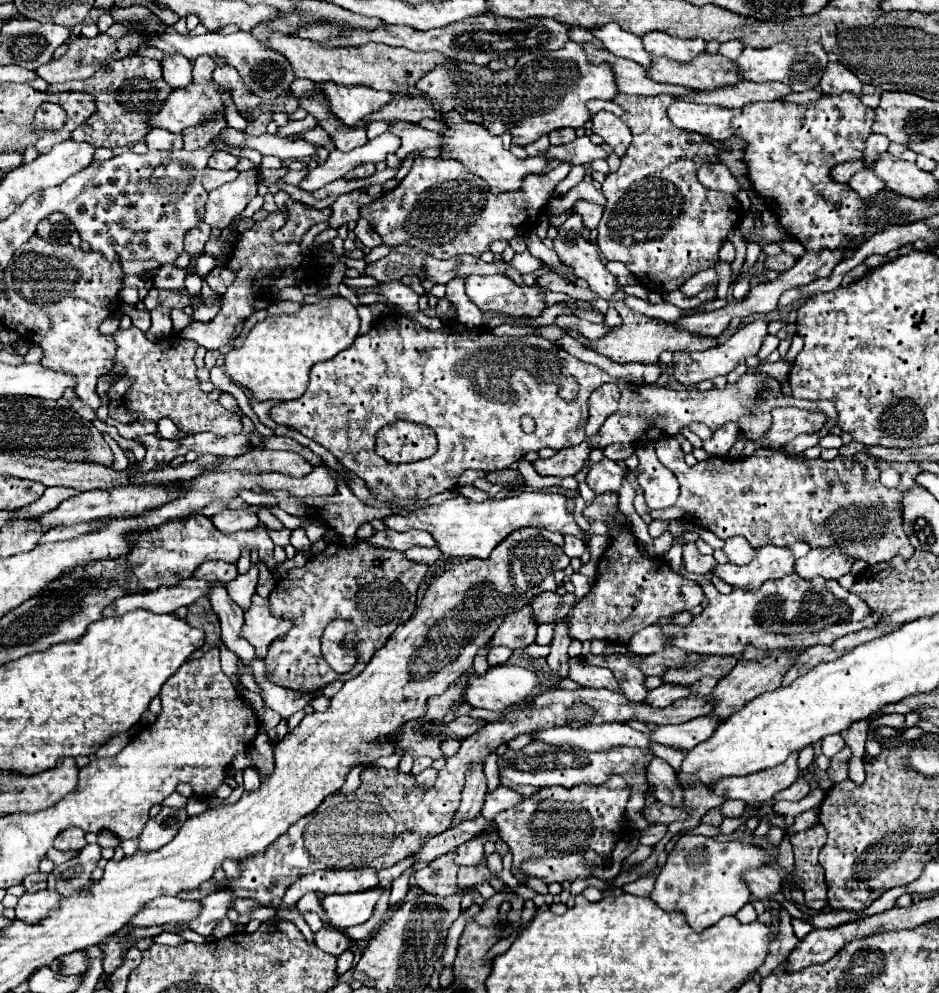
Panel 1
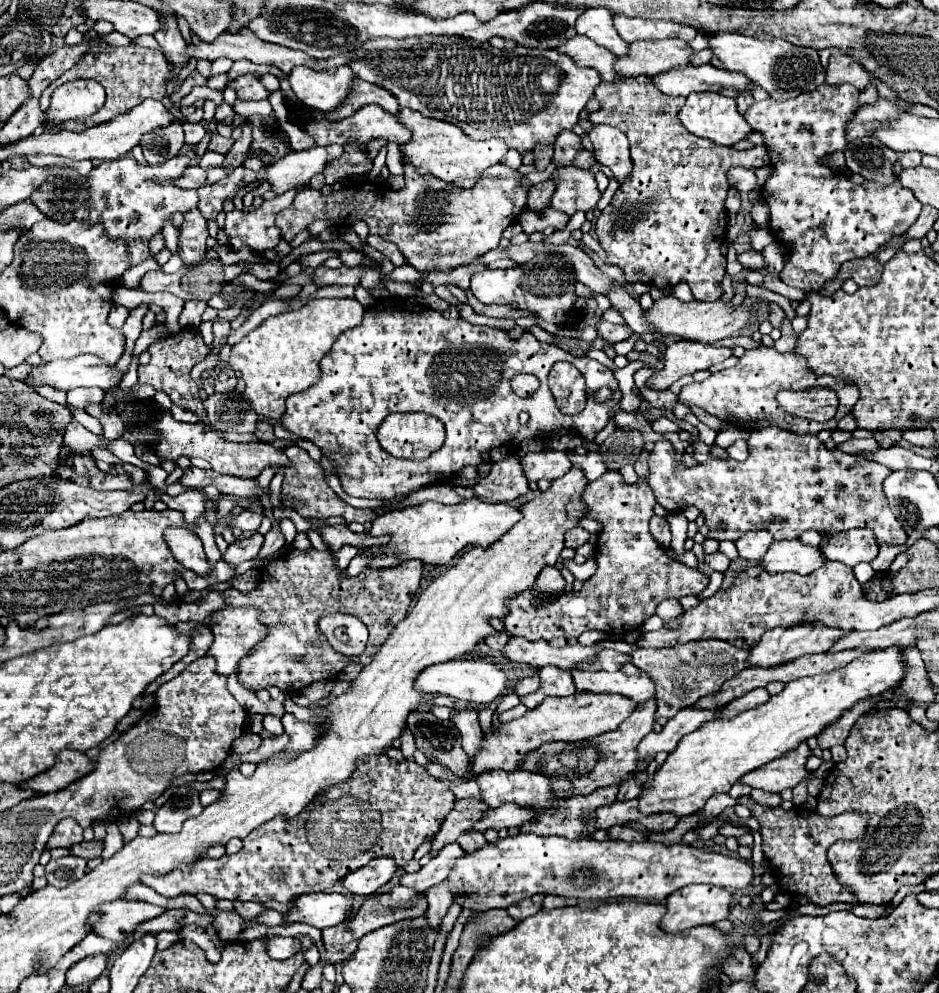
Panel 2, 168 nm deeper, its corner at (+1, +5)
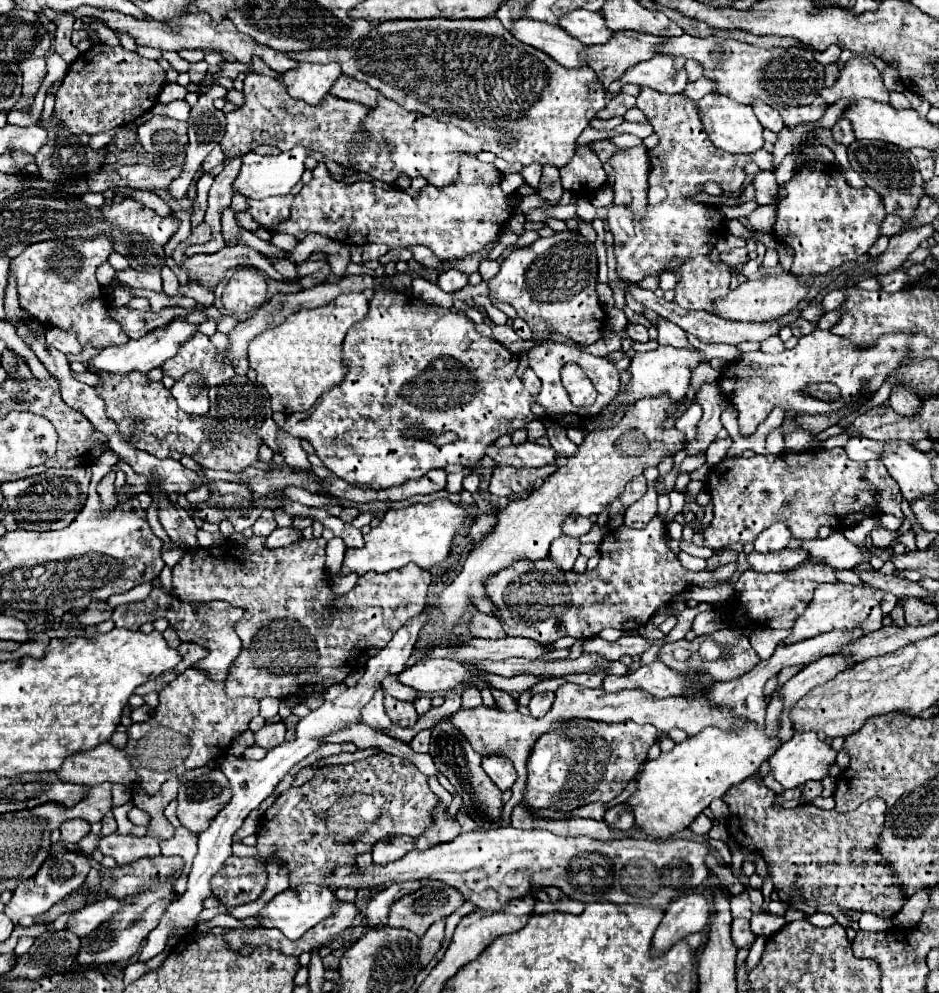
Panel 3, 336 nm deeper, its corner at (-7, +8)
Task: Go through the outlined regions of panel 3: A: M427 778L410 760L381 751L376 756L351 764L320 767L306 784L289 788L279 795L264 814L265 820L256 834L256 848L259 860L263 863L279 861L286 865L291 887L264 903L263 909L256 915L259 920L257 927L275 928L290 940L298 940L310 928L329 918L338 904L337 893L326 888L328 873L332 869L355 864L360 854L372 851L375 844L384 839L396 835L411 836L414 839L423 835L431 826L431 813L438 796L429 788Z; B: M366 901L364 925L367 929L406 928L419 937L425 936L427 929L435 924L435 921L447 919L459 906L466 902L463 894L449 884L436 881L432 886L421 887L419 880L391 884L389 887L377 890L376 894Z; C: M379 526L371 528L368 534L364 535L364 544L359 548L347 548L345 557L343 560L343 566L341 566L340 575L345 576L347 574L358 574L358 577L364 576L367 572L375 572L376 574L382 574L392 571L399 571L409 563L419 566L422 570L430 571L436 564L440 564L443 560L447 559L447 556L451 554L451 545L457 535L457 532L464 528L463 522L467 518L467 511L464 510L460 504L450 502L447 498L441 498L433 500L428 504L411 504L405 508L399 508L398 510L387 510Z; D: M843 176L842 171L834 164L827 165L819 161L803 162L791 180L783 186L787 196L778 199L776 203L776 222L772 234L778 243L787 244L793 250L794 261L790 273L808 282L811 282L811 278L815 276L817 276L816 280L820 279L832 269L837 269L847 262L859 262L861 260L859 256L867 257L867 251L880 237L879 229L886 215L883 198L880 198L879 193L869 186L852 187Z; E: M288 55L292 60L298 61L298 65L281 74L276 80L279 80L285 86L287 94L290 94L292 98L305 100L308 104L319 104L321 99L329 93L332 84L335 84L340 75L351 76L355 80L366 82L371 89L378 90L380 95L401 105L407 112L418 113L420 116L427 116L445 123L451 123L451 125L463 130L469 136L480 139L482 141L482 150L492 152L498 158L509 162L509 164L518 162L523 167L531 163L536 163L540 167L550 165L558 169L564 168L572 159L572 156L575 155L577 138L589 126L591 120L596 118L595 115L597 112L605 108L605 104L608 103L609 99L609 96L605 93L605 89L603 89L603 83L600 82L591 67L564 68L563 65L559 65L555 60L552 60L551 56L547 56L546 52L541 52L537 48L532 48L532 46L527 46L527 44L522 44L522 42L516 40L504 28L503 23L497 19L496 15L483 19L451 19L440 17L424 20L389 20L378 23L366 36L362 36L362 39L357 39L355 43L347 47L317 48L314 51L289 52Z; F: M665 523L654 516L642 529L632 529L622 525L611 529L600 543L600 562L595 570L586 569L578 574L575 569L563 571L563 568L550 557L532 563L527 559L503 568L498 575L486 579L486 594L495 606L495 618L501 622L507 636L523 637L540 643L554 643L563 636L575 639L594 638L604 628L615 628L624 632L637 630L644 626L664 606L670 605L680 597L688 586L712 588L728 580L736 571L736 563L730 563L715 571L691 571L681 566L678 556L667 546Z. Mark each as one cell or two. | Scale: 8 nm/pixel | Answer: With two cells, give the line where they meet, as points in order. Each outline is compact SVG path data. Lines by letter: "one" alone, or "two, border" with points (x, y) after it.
A: two, border (325, 885), (307, 882), (291, 887)
B: two, border (420, 887), (415, 891), (402, 895), (390, 907), (389, 915), (386, 919), (388, 926)
C: one
D: one
E: two, border (298, 63), (300, 61), (319, 63), (335, 61), (342, 74)
F: one

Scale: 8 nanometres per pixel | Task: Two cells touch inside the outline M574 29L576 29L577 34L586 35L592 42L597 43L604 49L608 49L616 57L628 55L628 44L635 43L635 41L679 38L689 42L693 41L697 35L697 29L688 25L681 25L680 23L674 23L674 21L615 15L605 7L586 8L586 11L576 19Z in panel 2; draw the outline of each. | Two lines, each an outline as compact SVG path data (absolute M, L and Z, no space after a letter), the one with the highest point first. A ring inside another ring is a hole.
M605 7L586 8L576 19L577 34L586 35L592 42L608 49L616 57L628 55L628 43L617 33L612 22L613 13Z
M613 15L615 29L628 44L635 41L663 40L679 38L685 42L693 41L697 29L688 25L674 23L674 21L650 20L640 17L626 17Z

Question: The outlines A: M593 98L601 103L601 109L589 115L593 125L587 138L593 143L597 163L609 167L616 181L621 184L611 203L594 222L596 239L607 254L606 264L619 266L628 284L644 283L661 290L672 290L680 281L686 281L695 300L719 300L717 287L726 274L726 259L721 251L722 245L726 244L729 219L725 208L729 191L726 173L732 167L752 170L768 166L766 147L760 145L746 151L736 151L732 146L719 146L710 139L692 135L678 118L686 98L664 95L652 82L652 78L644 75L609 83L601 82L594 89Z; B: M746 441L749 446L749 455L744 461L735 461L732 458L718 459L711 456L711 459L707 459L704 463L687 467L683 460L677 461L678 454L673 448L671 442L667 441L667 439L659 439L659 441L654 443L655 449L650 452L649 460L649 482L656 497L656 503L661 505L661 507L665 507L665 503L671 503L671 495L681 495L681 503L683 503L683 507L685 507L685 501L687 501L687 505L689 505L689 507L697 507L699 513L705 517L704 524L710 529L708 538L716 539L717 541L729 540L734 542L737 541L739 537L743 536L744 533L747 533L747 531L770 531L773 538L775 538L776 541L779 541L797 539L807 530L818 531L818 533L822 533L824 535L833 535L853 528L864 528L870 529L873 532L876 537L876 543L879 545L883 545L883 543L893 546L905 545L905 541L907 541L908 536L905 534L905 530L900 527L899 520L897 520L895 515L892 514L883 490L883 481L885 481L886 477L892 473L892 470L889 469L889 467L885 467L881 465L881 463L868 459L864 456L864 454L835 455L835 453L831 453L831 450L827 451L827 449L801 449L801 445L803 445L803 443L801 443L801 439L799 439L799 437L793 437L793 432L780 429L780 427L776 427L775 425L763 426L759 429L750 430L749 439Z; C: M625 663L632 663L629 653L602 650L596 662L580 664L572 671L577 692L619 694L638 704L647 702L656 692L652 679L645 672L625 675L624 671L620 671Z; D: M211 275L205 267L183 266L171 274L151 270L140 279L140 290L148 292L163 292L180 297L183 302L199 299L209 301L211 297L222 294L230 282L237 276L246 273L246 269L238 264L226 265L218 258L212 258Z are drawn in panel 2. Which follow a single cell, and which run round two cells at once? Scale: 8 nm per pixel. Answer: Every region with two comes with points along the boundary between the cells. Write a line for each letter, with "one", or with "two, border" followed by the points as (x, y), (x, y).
A: two, border (593, 124), (606, 123), (616, 126), (628, 140), (631, 169), (630, 175), (622, 184)
B: one
C: two, border (577, 668), (598, 669), (619, 670)
D: one

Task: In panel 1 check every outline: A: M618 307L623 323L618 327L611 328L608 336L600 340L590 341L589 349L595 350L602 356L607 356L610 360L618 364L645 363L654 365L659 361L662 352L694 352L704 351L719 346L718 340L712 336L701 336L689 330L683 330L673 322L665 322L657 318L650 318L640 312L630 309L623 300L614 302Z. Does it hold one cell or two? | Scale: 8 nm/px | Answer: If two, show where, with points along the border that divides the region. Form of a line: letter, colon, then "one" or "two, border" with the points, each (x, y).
A: one

